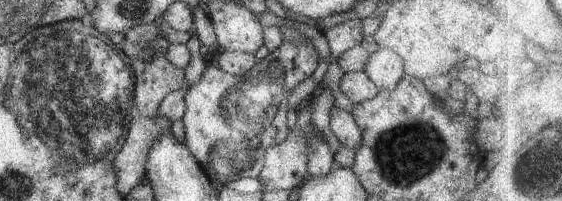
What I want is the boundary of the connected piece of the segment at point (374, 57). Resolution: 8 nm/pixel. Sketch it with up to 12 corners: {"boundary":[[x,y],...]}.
{"boundary":[[390,49],[370,54],[365,73],[379,90],[393,89],[408,72]]}

